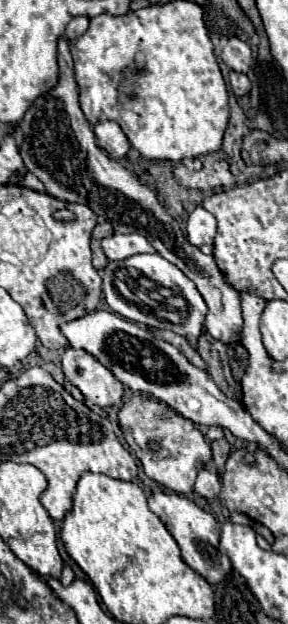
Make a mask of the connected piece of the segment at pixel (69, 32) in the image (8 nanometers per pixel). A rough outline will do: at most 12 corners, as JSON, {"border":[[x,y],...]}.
{"border":[[77,16],[67,24],[65,38],[73,44],[85,34],[89,18]]}

